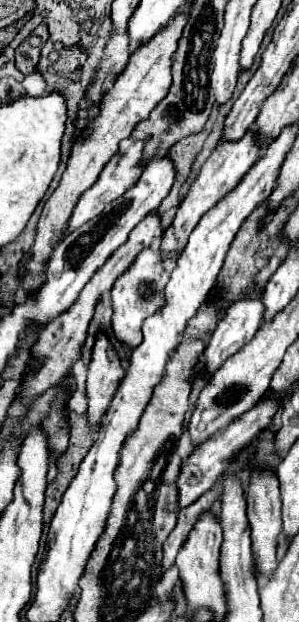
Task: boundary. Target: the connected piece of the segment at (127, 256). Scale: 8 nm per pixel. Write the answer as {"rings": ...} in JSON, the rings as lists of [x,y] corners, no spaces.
{"rings":[[[151,213],[147,219],[143,219],[143,223],[139,223],[139,227],[135,227],[135,231],[131,231],[131,239],[127,239],[127,243],[123,243],[123,247],[119,247],[111,255],[111,259],[107,259],[107,263],[99,271],[95,271],[95,275],[87,281],[87,285],[79,293],[77,301],[63,315],[49,321],[39,331],[39,339],[37,339],[35,347],[31,349],[31,355],[33,355],[31,363],[35,363],[35,359],[39,359],[39,355],[47,355],[47,363],[43,363],[43,367],[39,367],[39,371],[35,371],[35,379],[31,379],[31,399],[63,381],[63,371],[67,371],[67,367],[71,367],[71,363],[75,363],[81,355],[81,347],[83,347],[85,337],[87,337],[87,325],[95,313],[95,305],[101,301],[101,297],[107,291],[111,291],[113,283],[123,275],[123,271],[127,271],[127,267],[131,267],[135,257],[151,245],[153,237],[159,237],[161,233],[163,231],[161,231],[159,215]]]}

